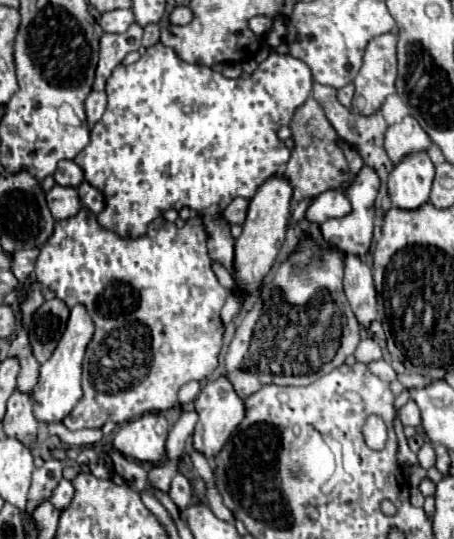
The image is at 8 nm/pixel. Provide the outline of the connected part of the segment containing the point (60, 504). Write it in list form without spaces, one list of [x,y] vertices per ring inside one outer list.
[[[61,479],[61,483],[57,485],[57,489],[53,491],[51,503],[55,505],[55,509],[63,511],[71,503],[71,499],[73,499],[73,485],[71,485],[69,479]]]

